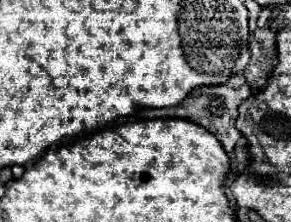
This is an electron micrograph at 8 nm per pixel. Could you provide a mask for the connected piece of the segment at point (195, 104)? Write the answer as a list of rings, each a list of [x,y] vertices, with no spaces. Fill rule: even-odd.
[[[235,75],[231,77],[227,83],[221,83],[221,85],[207,85],[207,87],[199,87],[199,89],[193,89],[183,105],[175,105],[171,108],[149,108],[142,109],[137,112],[137,116],[144,119],[165,119],[165,118],[175,118],[175,119],[187,119],[187,121],[193,121],[201,127],[205,127],[209,133],[213,133],[221,145],[225,147],[227,153],[231,153],[237,145],[237,141],[241,139],[241,133],[235,129],[235,119],[237,119],[237,107],[251,95],[251,89],[245,81],[243,75]]]

